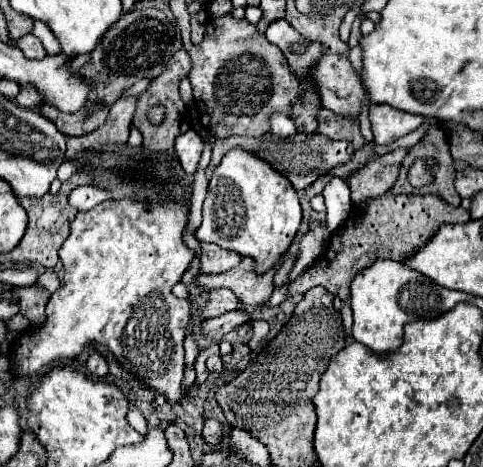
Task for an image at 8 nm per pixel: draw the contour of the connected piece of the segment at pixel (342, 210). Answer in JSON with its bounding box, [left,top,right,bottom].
[323,178,351,232]

